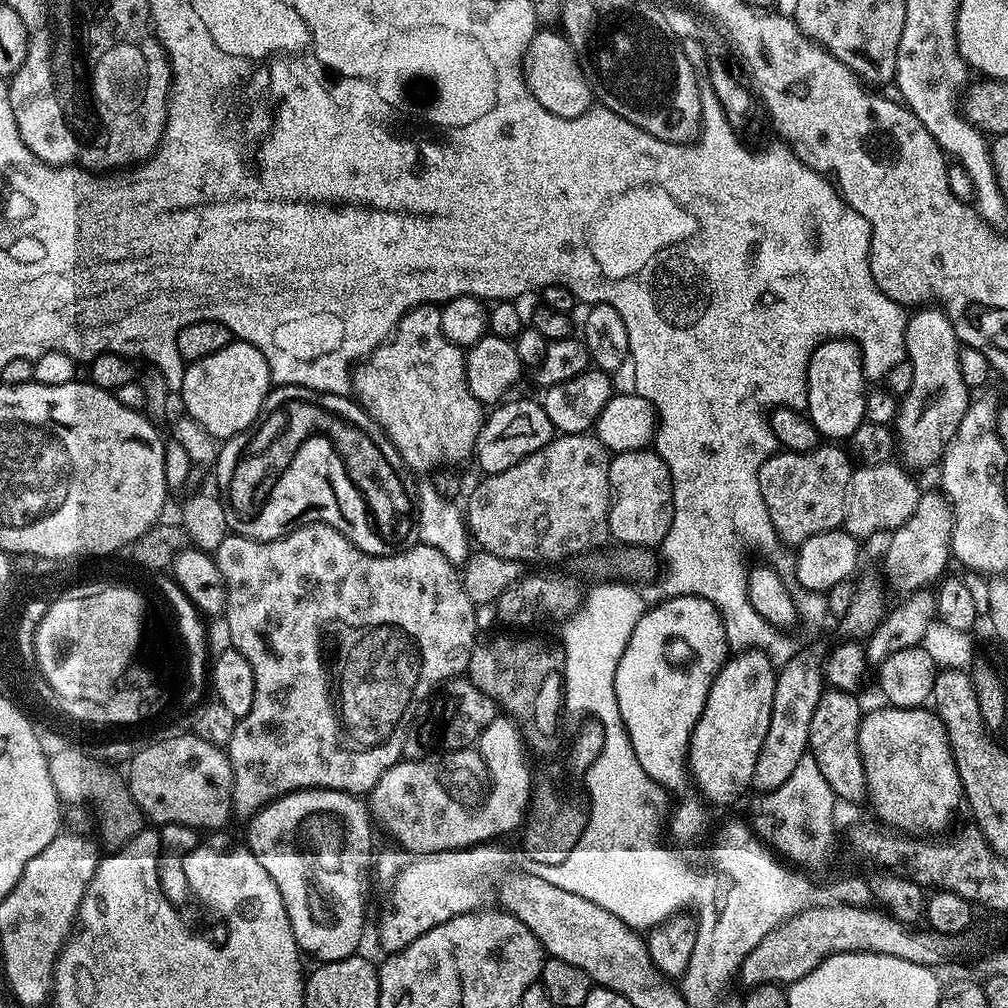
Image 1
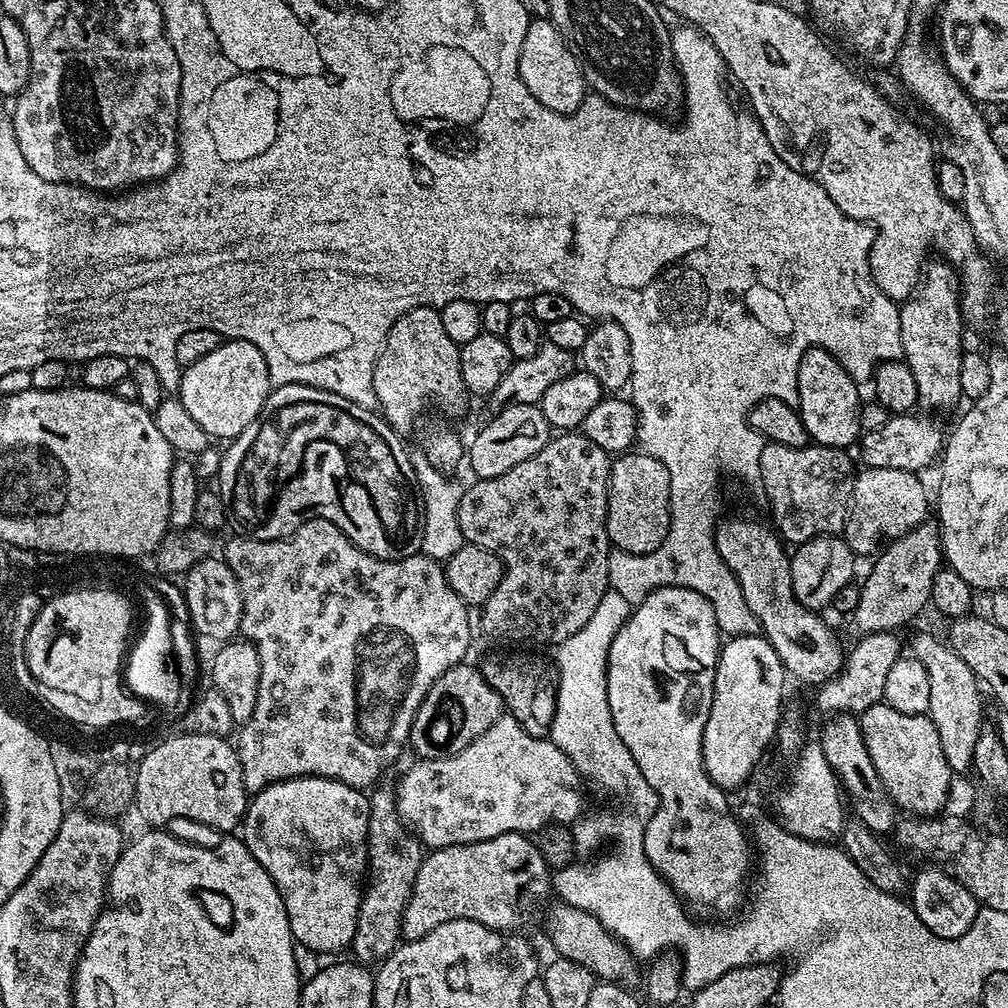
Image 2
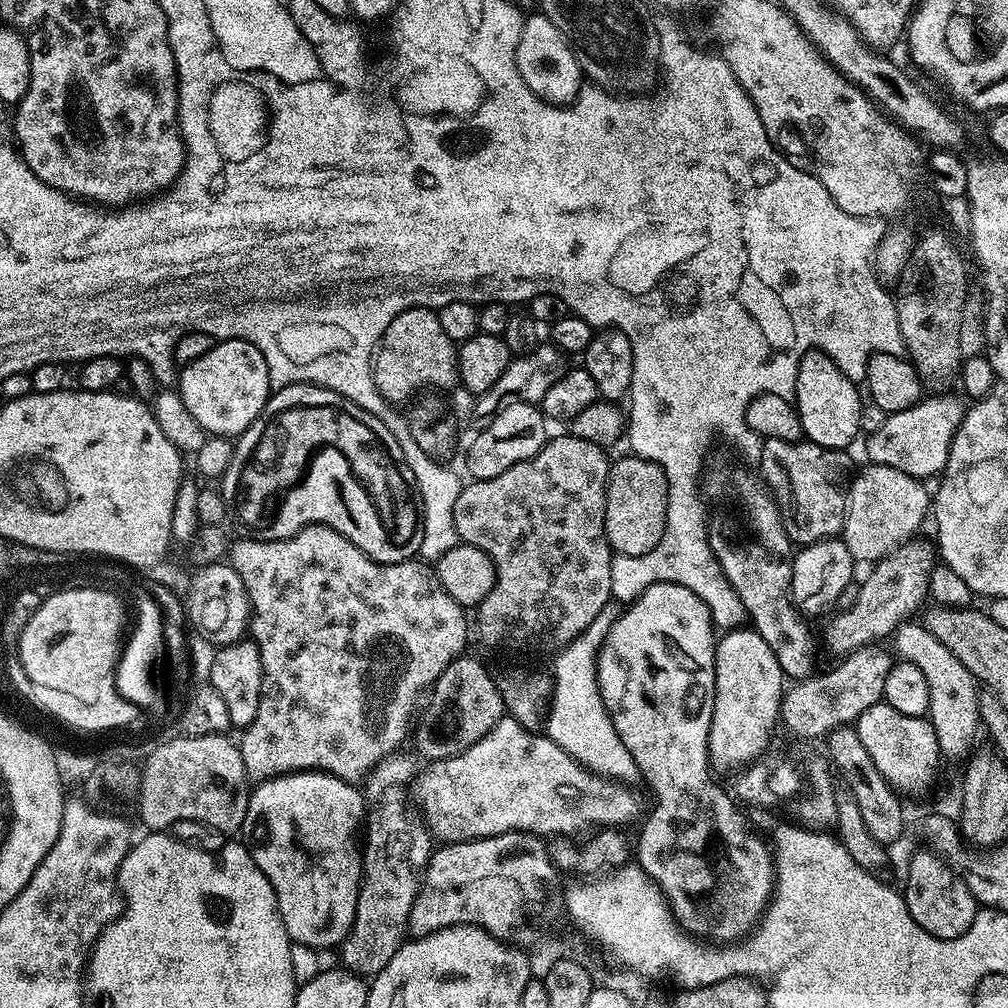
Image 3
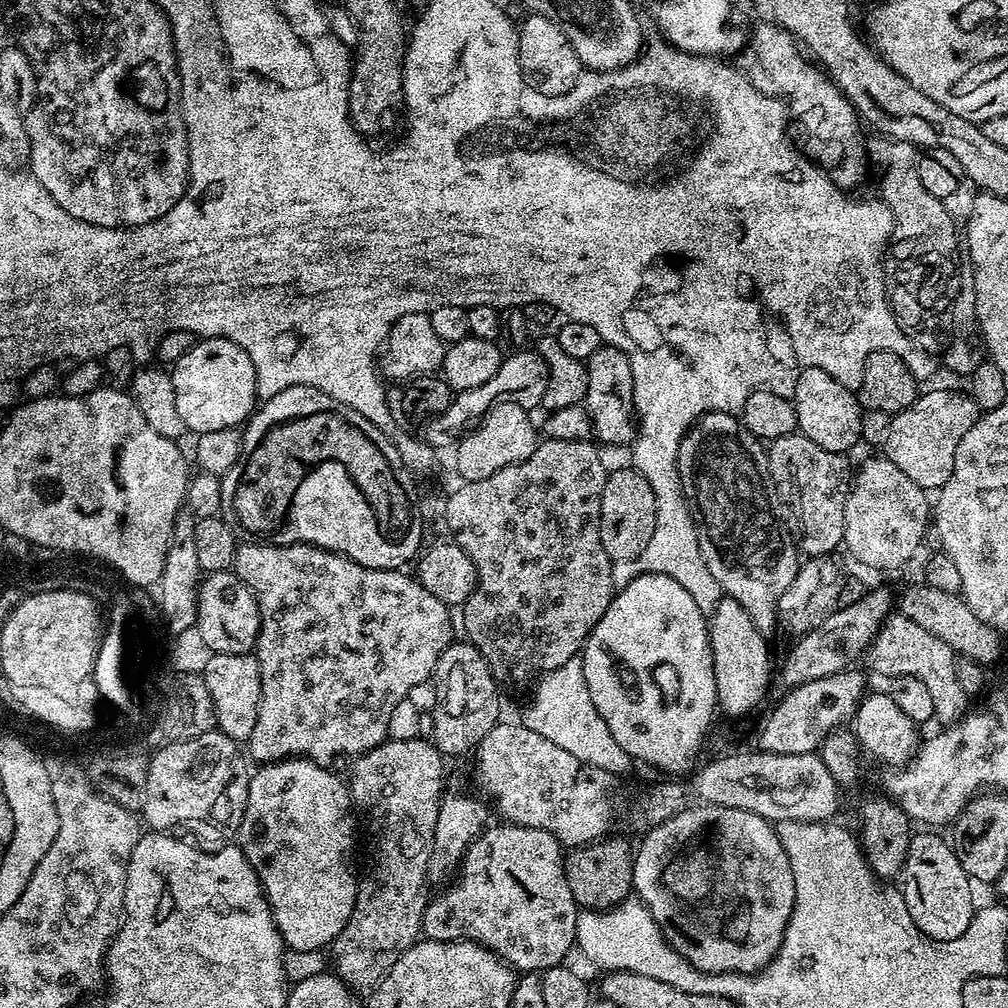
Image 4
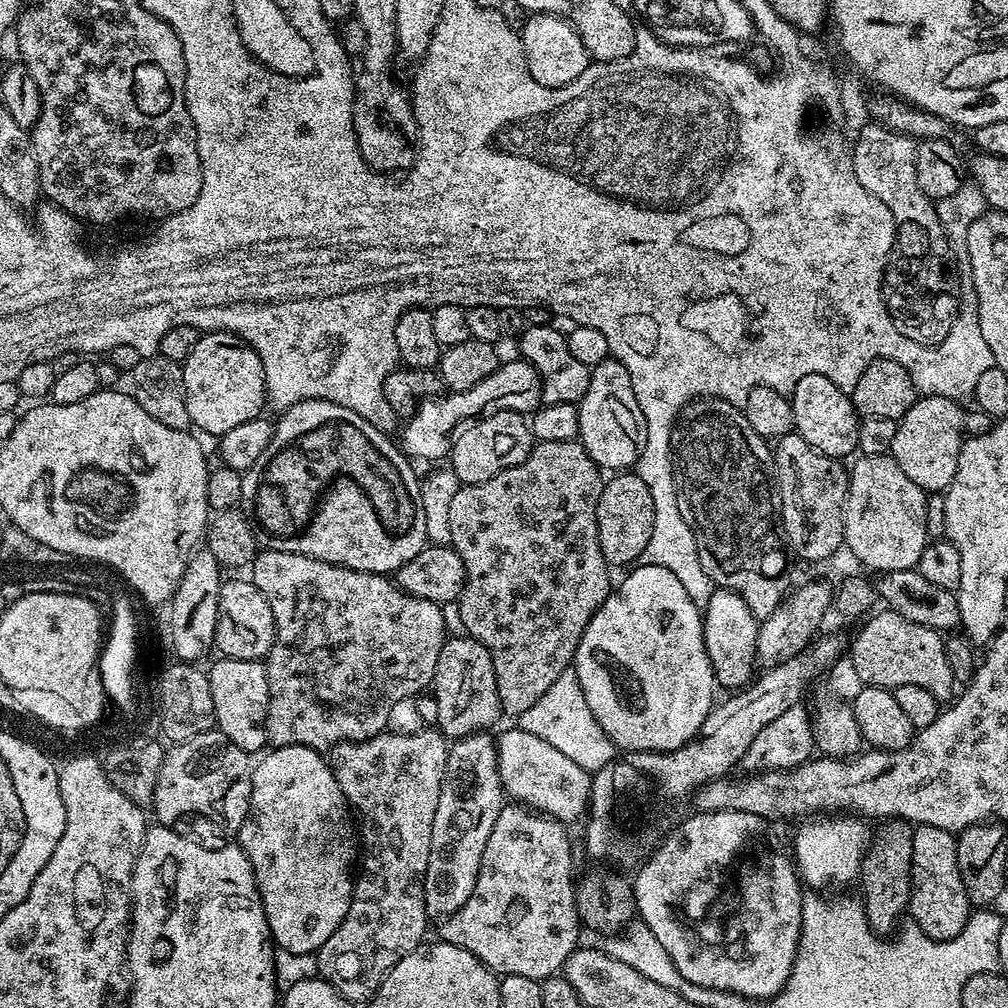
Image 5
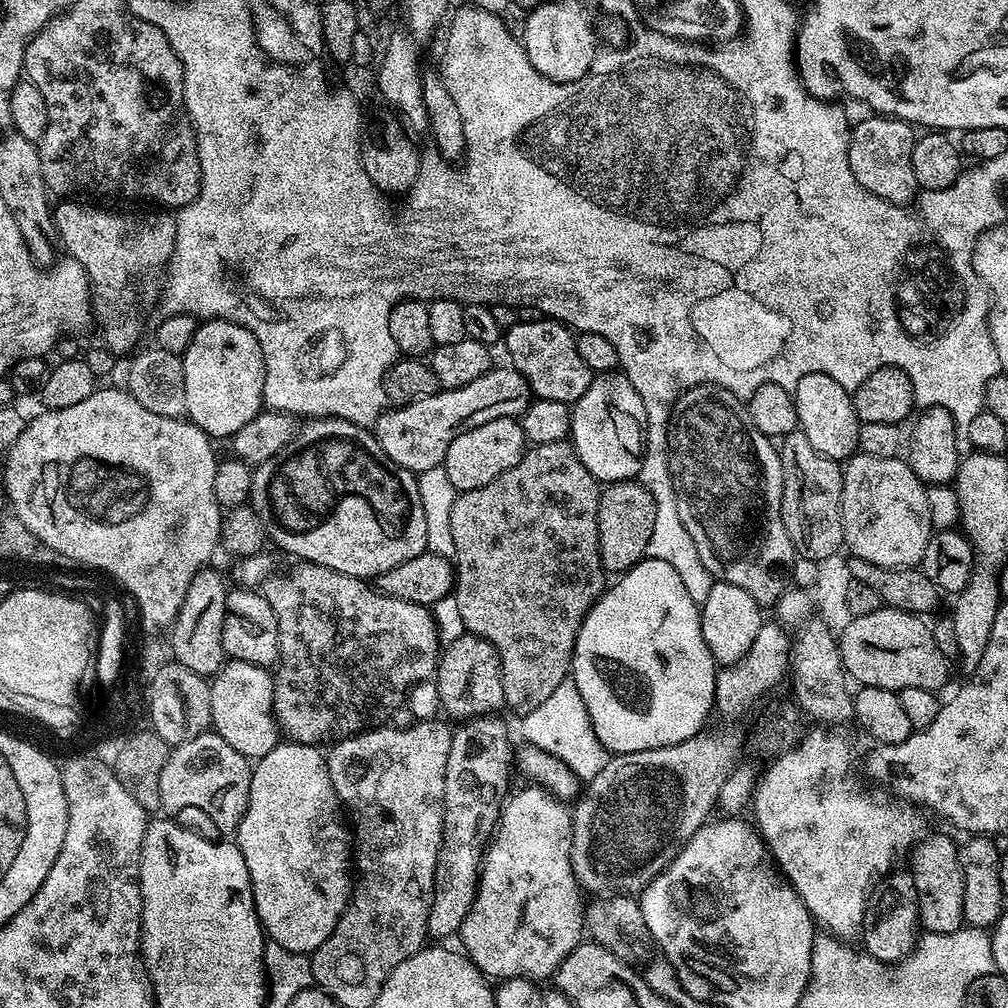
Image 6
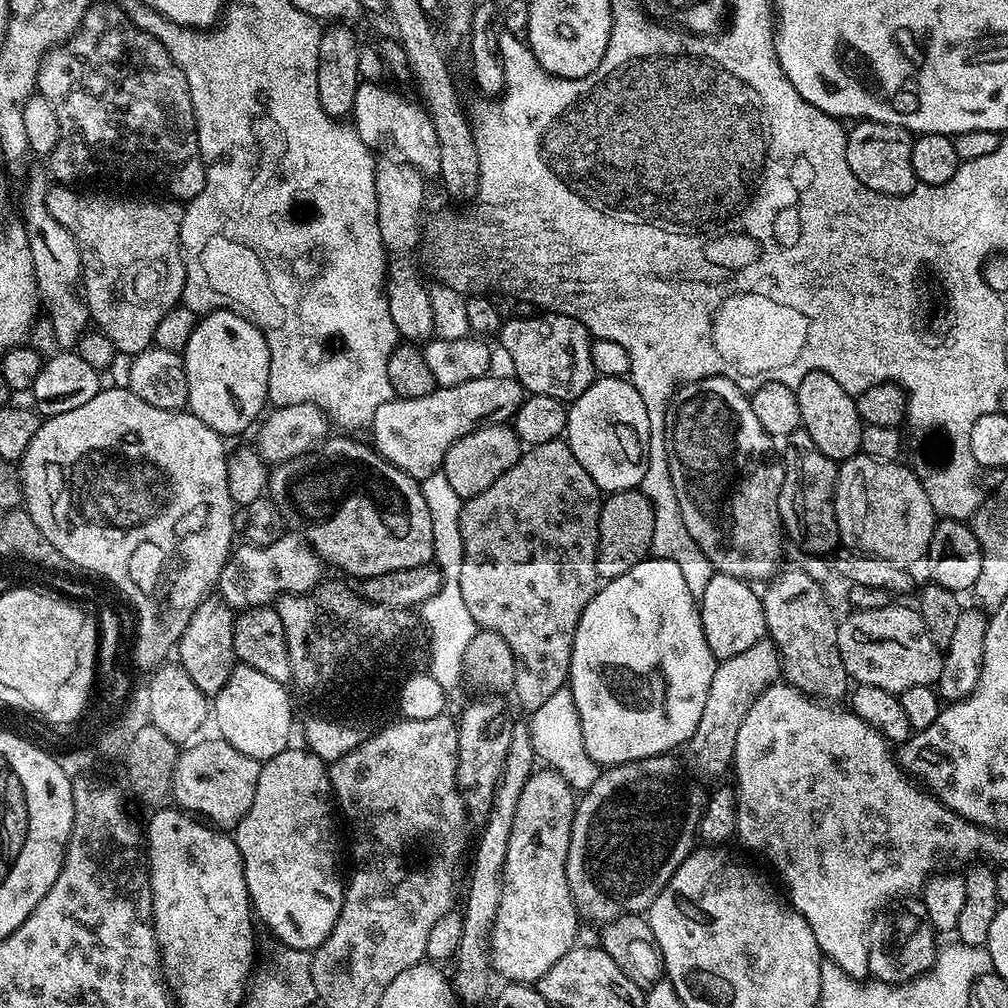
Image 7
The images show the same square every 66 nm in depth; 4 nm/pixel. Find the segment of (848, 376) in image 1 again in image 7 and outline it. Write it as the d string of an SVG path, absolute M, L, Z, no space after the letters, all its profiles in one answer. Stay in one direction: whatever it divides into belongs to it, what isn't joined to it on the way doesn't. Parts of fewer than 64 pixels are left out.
M811 372L802 378L802 382L795 387L796 397L798 398L798 410L800 411L800 423L803 431L814 438L814 446L822 450L837 462L843 462L860 452L862 442L862 430L864 421L861 420L856 401L850 393L842 390L834 378L825 372Z

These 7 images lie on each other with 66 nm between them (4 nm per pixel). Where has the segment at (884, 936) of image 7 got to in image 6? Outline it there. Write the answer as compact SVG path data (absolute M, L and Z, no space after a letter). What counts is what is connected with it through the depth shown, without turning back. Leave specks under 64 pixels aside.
M893 871L883 877L875 891L869 895L862 925L863 951L867 952L869 956L878 958L883 964L893 966L899 964L901 960L905 960L915 948L920 924L920 911L916 909L914 878L911 871L900 871Z

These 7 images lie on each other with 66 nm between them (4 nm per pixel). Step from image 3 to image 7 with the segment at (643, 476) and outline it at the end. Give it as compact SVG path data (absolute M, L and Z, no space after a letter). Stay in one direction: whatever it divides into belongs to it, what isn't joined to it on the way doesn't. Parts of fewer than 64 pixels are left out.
M613 492L601 503L598 522L598 546L596 547L596 574L607 582L626 574L652 551L654 538L654 506L643 492Z

